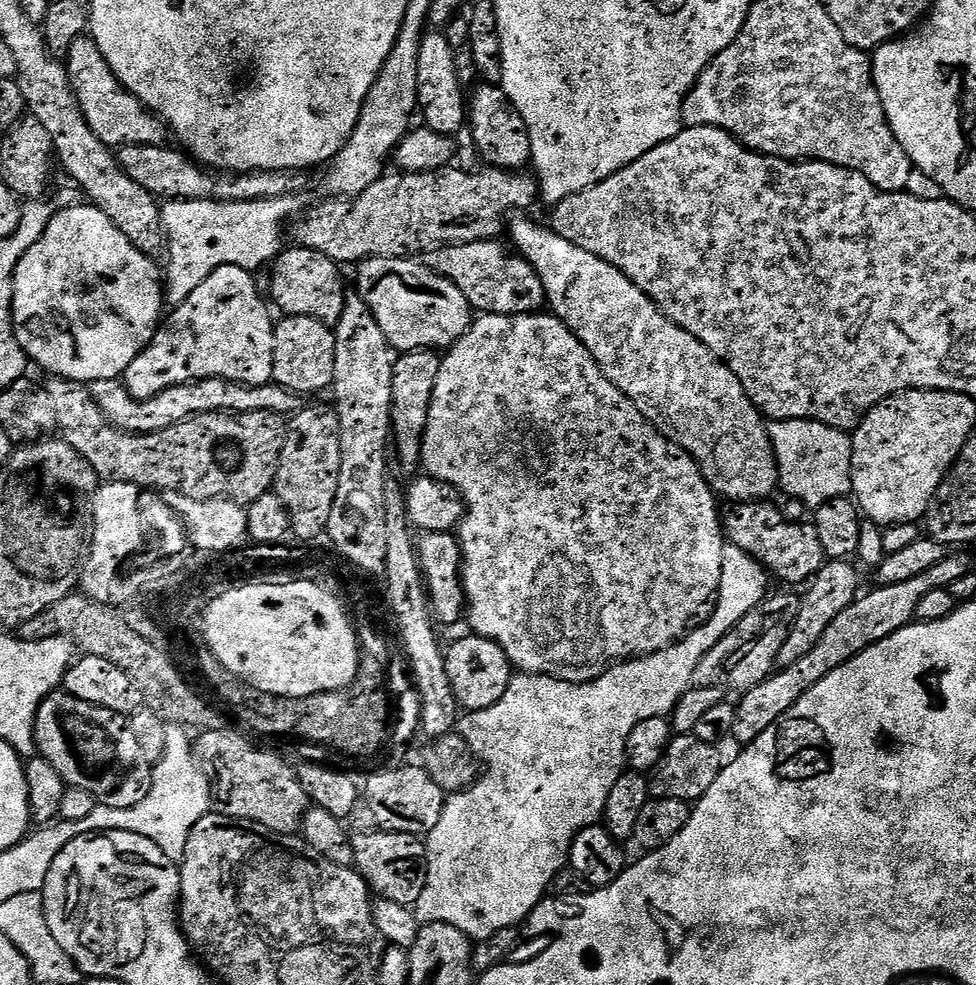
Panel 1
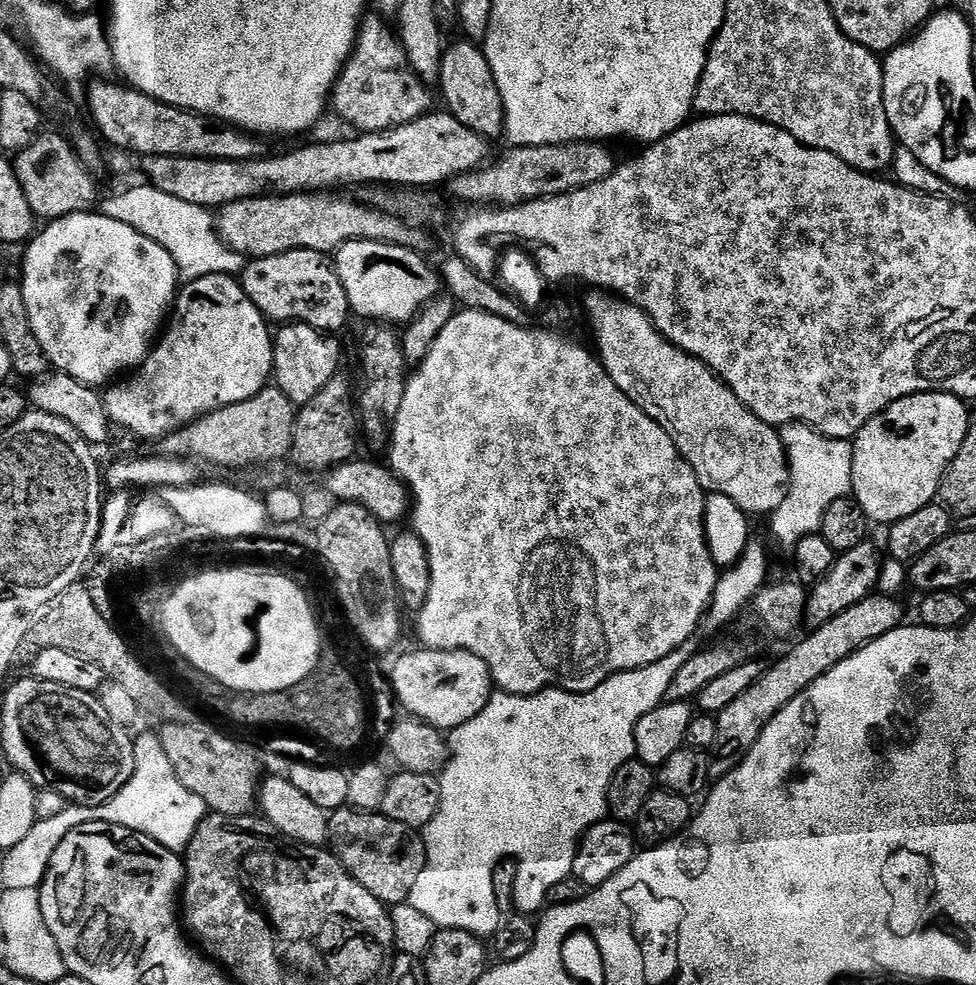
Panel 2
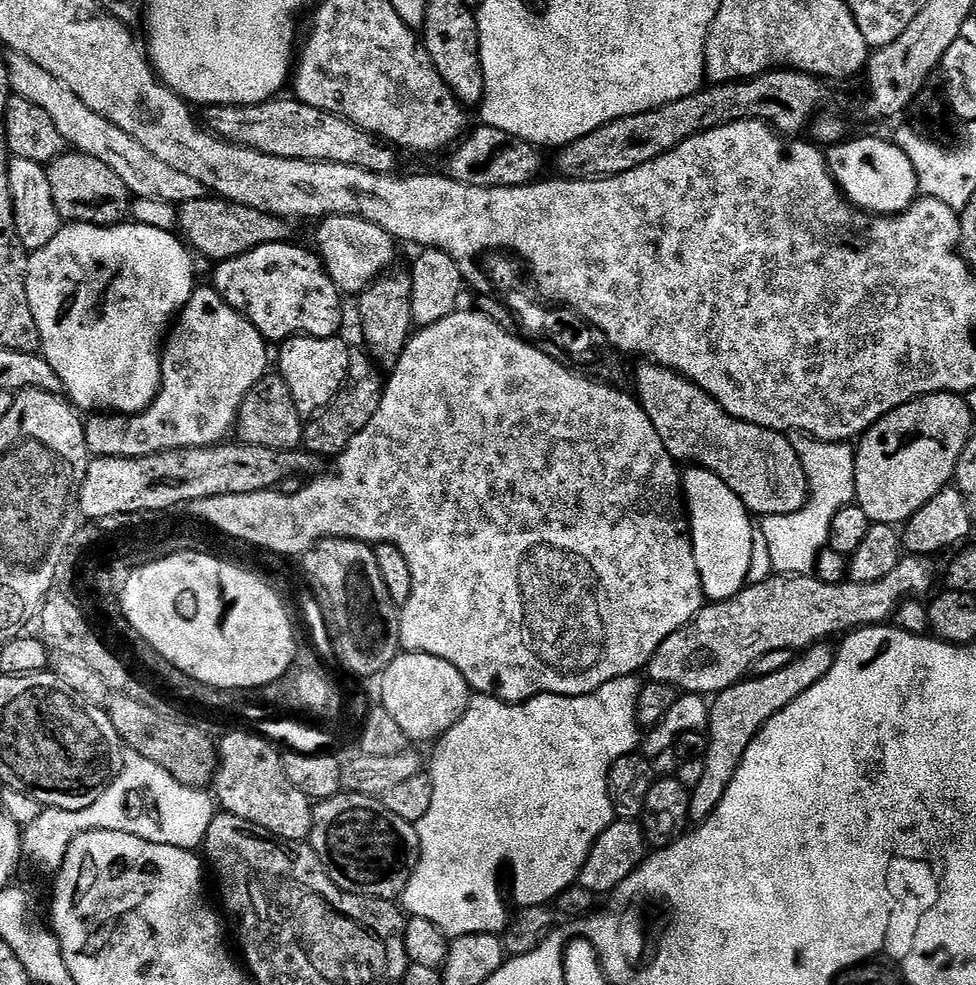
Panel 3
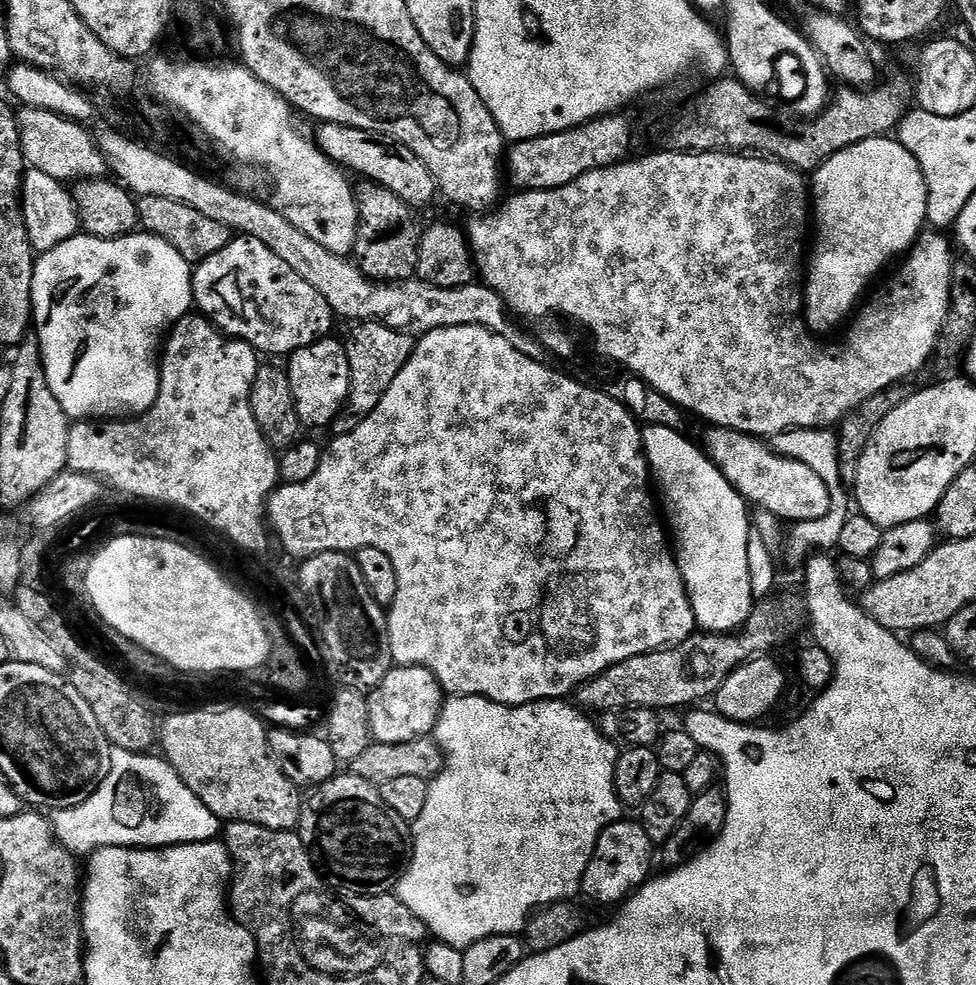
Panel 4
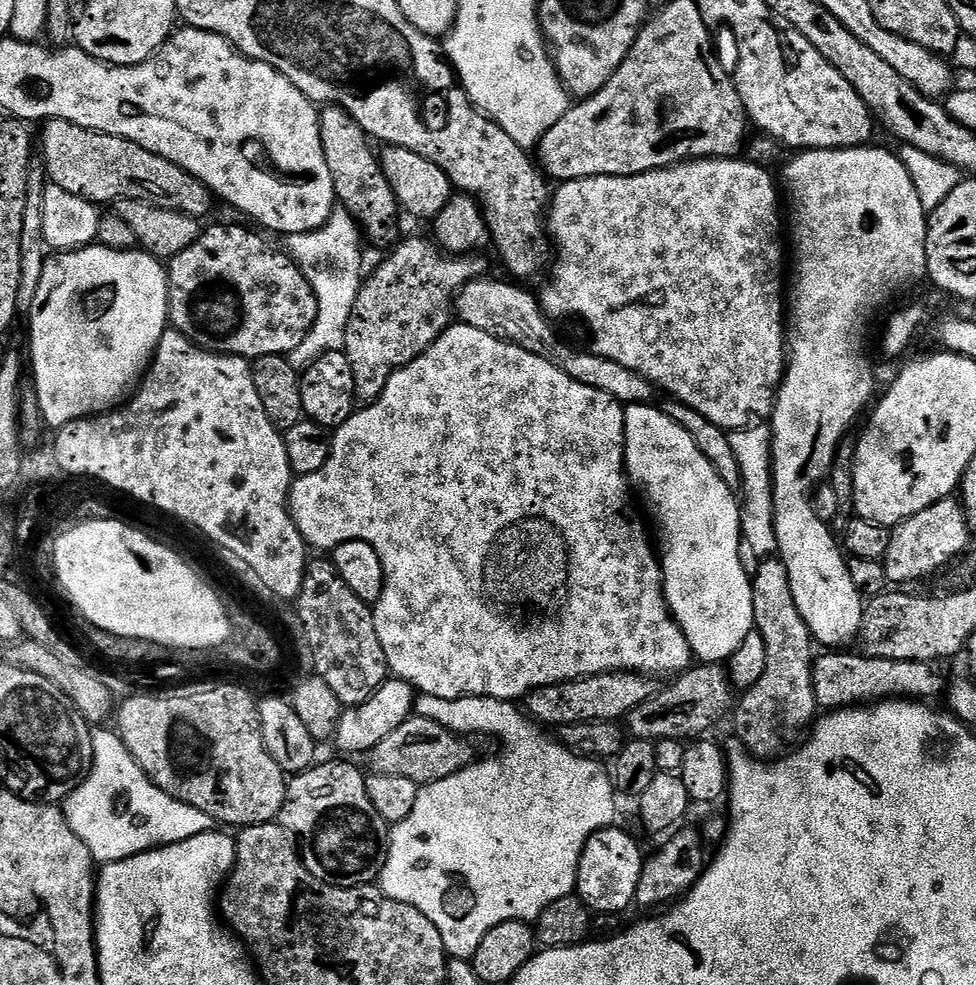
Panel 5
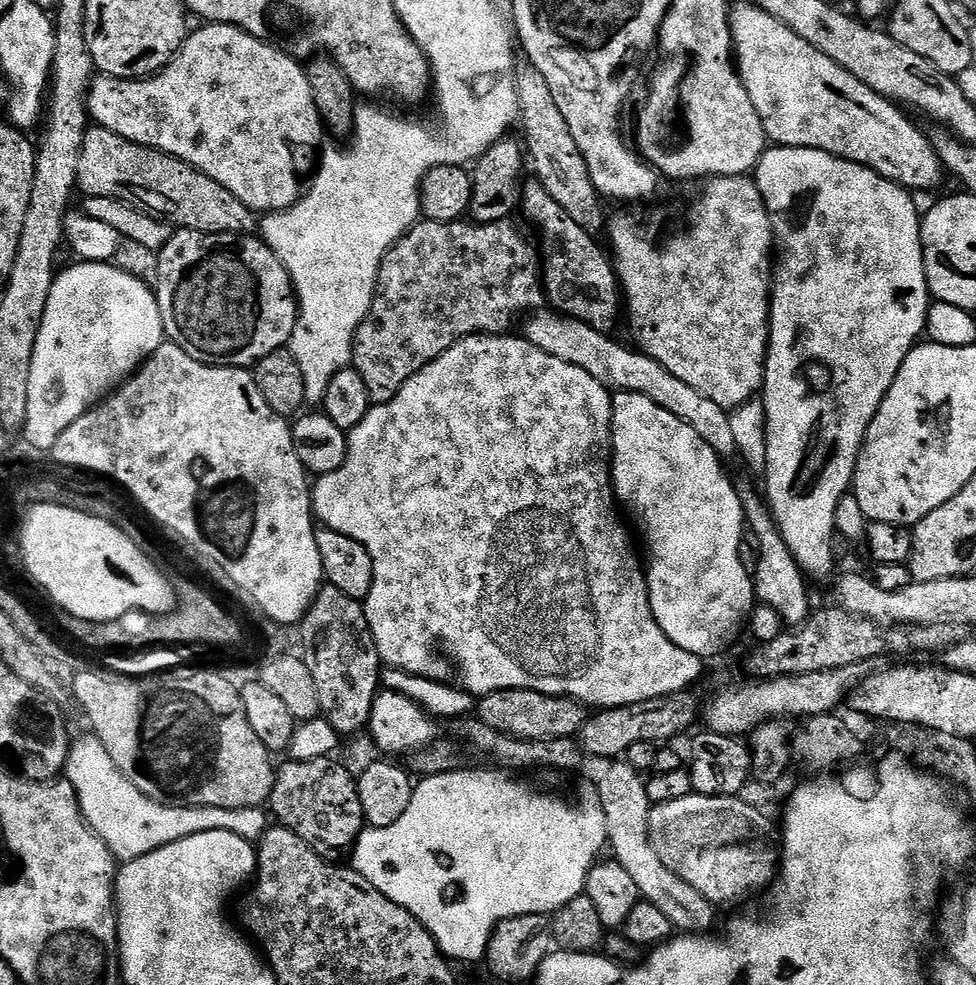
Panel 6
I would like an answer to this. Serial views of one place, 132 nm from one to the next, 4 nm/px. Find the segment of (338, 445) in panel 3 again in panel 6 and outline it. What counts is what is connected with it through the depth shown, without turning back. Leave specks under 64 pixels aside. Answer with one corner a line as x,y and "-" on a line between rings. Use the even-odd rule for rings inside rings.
421,219
388,249
380,263
376,297
352,339
351,367
362,374
373,405
393,400
418,370
434,362
465,336
507,333
516,319
519,321
545,307
544,286
540,282
541,257
528,245
519,226
512,223
511,219
499,220
496,224
477,224
463,219
454,222

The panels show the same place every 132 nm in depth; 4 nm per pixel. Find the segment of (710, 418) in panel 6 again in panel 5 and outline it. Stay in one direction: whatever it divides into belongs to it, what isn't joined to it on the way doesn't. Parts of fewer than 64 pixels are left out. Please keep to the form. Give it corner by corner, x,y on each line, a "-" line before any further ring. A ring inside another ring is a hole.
488,279
472,280
461,288
454,301
454,312
459,323
469,324
486,334
509,340
512,344
522,346
522,350
530,350
530,354
538,354
538,358
546,358
554,366
558,366
558,370
570,374
572,380
582,382
586,386
594,386
594,390
610,394
625,406
646,404
653,399
651,396
654,386
634,370
626,370
626,366
618,366
618,362
610,362
610,358
602,358
591,350
579,352
578,349
563,344
559,334
552,329
553,321
540,307
535,291
527,292
524,289
527,287
516,282
507,284
504,280

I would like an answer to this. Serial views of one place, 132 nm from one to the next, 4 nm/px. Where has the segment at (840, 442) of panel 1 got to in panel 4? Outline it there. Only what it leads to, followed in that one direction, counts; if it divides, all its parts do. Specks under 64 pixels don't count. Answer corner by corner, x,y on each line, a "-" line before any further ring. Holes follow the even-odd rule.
789,428
787,432
779,432
778,435
771,437
772,451
810,466
810,470
814,470
814,474
818,474
818,478
822,478
822,482
826,482
828,493
832,499
830,510
826,510
826,518
797,520
787,529
786,553
788,552
788,556
792,560
804,562
809,556
819,553
821,550
835,549
838,538
842,534
842,526
846,526
848,521
850,492
839,474
838,444
837,433
826,428

